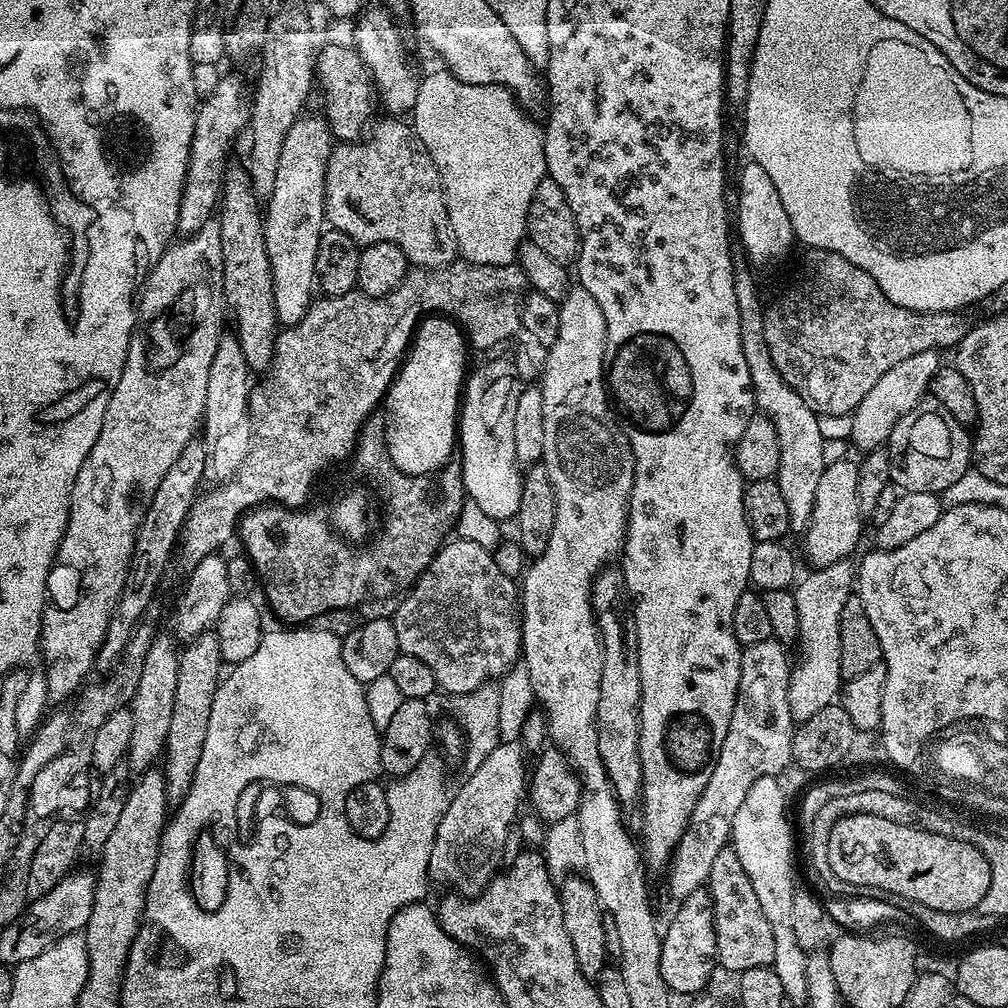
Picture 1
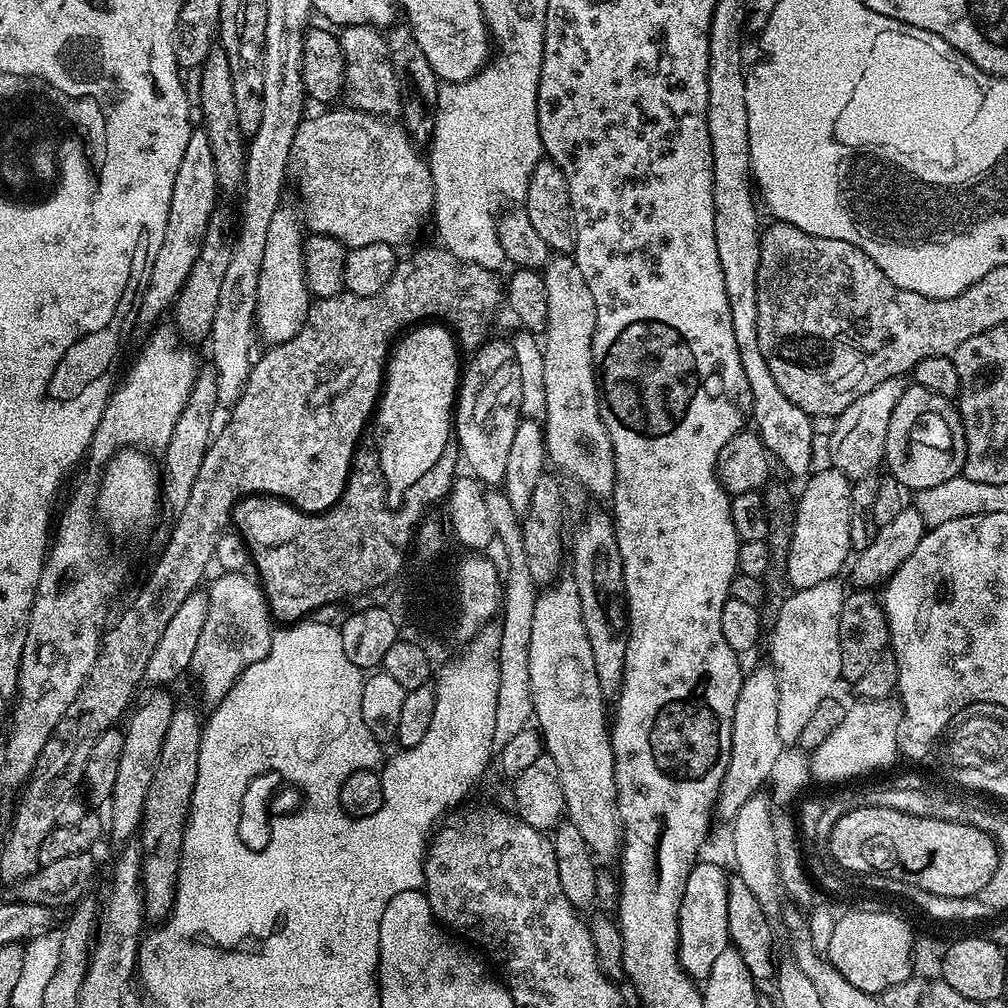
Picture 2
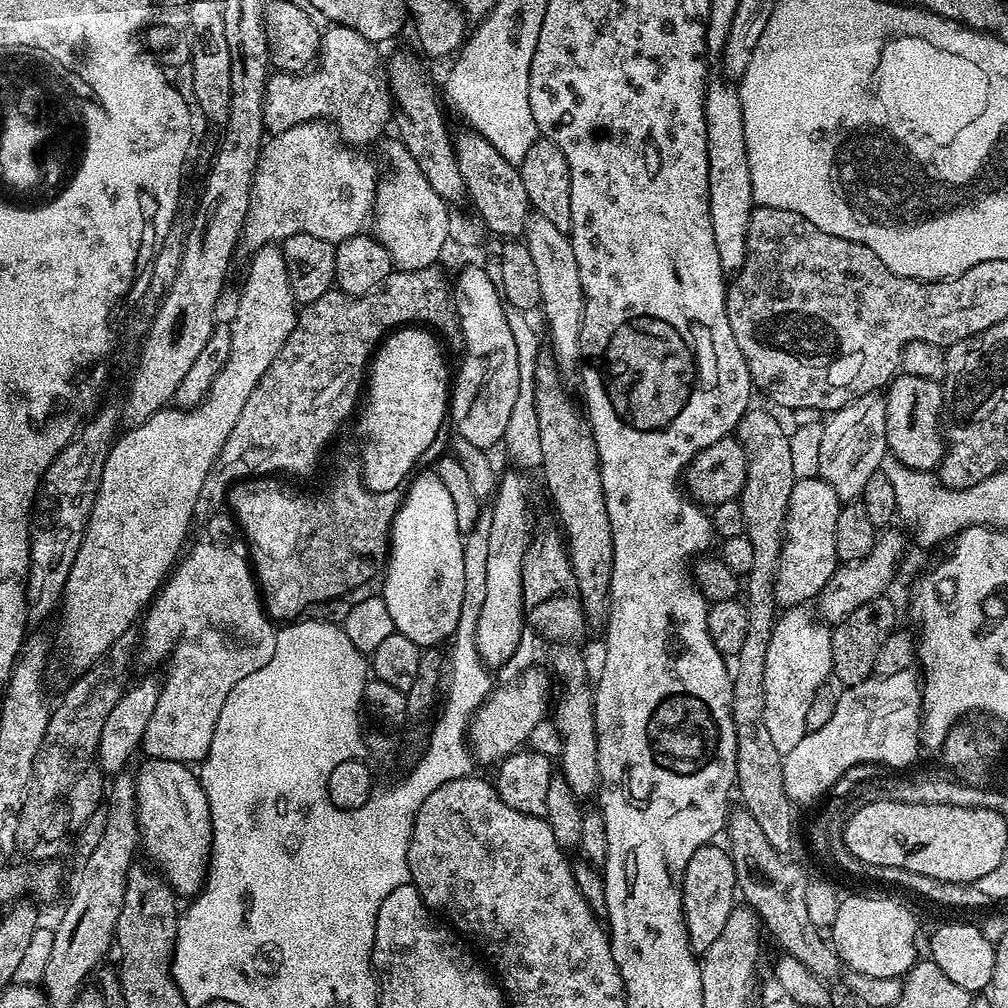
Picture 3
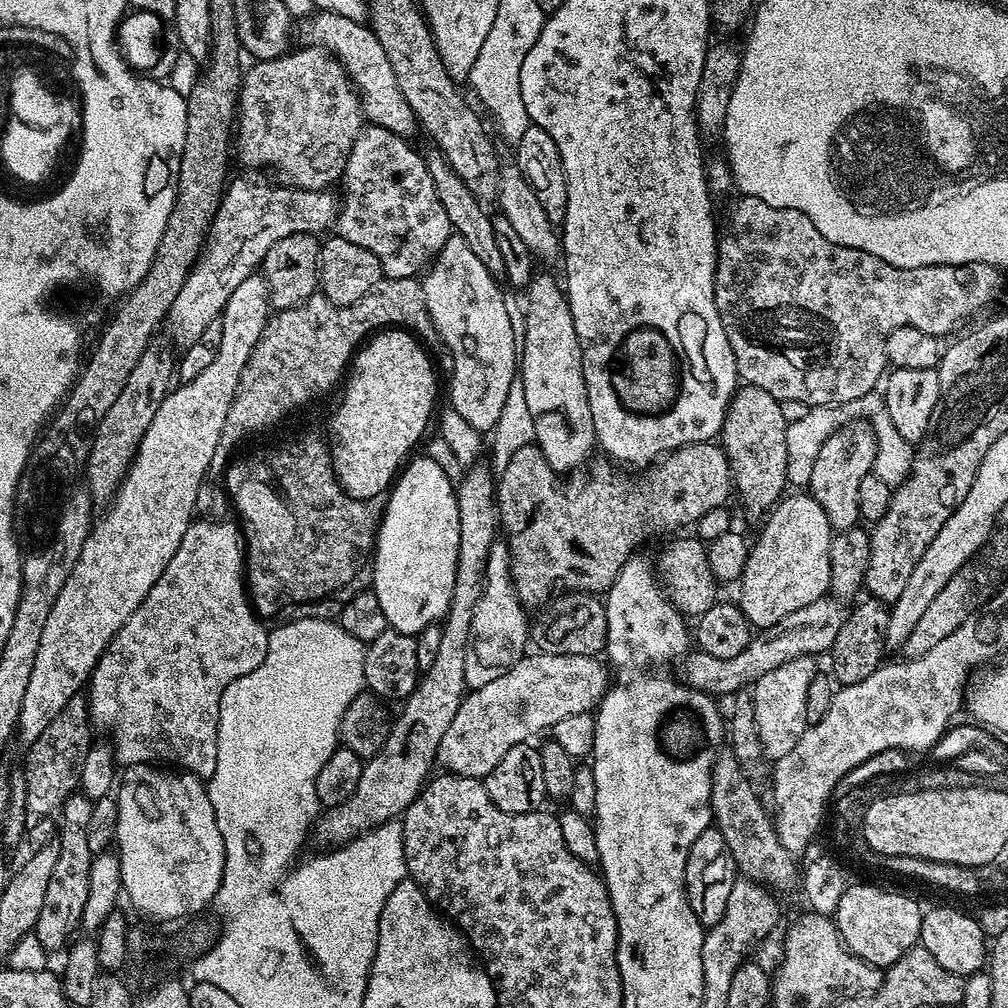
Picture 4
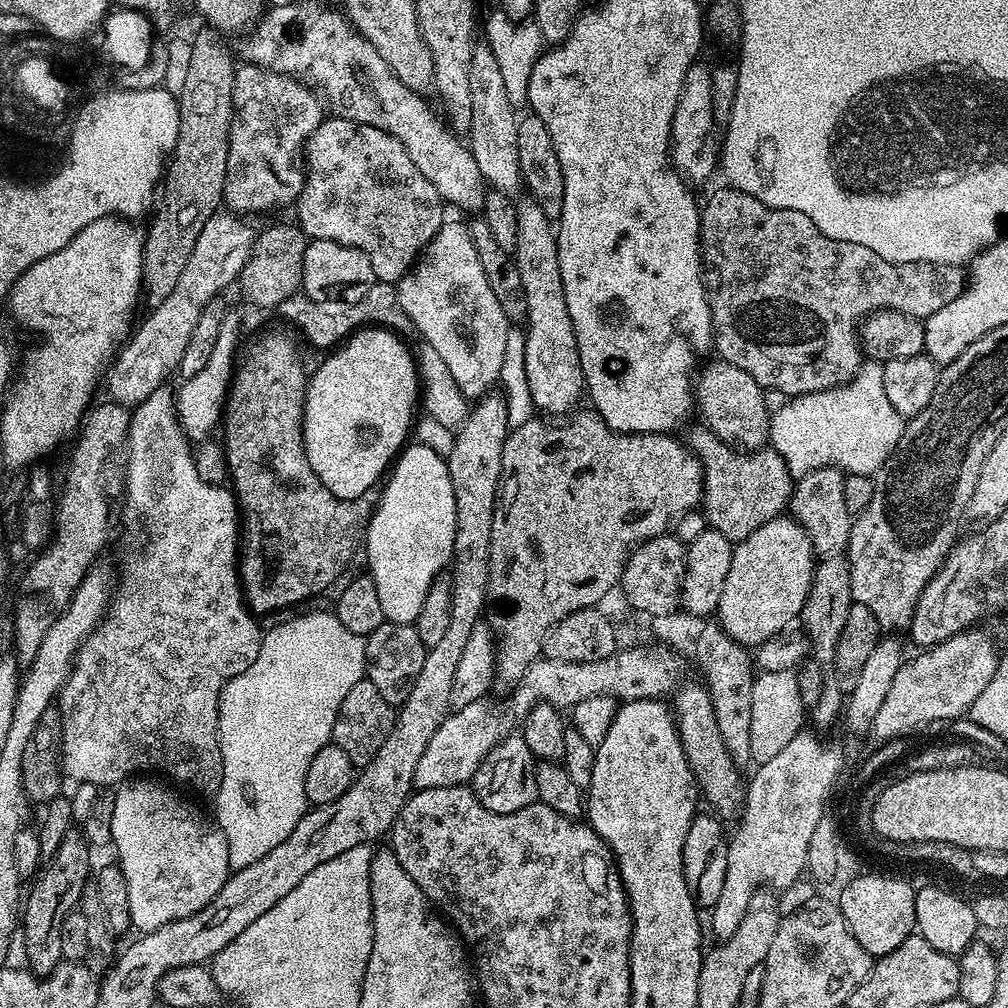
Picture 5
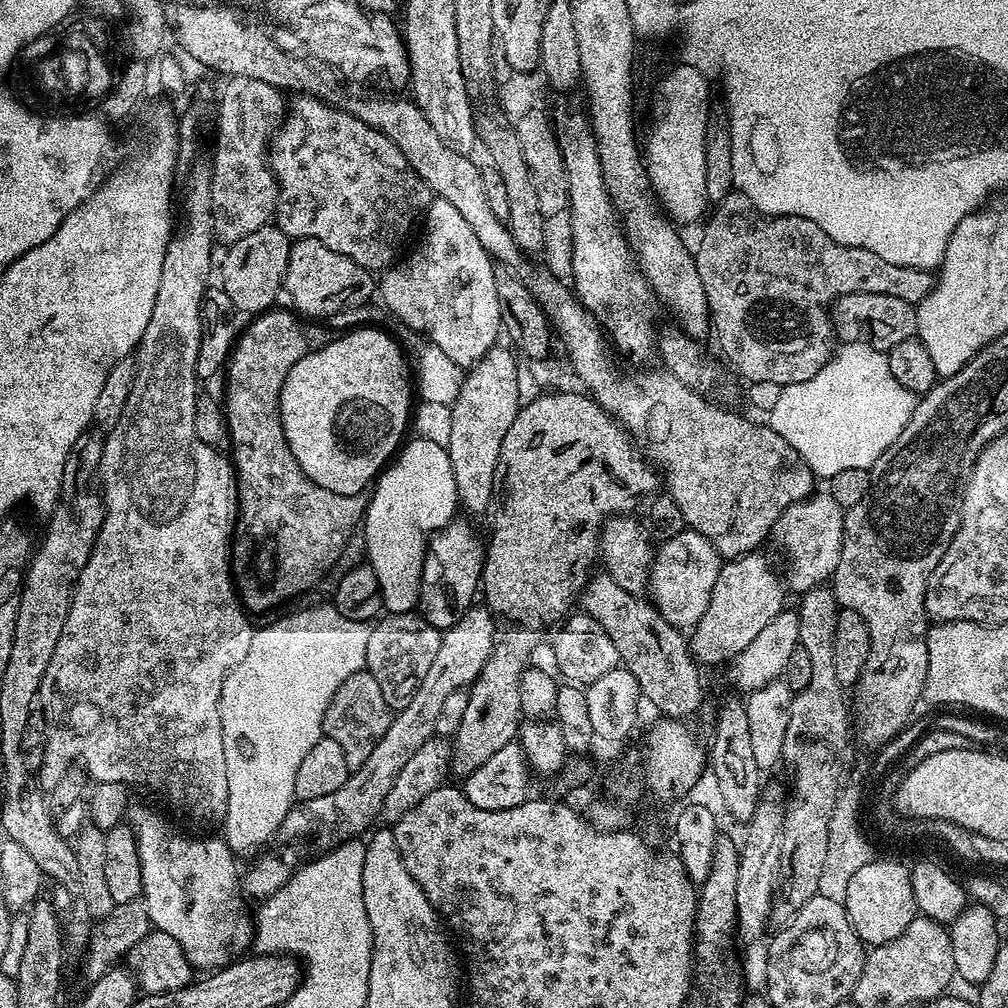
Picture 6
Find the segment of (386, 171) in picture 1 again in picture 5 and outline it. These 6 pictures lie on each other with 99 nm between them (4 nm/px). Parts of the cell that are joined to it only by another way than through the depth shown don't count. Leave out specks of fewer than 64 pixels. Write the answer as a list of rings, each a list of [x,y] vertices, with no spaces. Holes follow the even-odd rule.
[[[221,210],[212,215],[206,226],[202,226],[202,234],[198,234],[198,242],[194,242],[194,250],[190,253],[190,262],[186,262],[186,270],[182,270],[170,298],[147,313],[149,316],[141,322],[140,329],[138,324],[111,361],[106,372],[111,403],[125,406],[141,404],[165,383],[164,376],[177,369],[182,362],[182,354],[186,354],[186,342],[190,342],[194,326],[198,326],[202,310],[221,295],[223,288],[237,283],[250,258],[252,243],[258,232],[244,220],[247,219],[243,215]]]

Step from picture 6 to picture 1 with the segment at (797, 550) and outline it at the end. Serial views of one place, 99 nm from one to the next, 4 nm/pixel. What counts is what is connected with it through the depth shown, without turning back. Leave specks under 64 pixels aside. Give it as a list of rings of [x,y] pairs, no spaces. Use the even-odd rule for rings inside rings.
[[[935,348],[922,350],[922,354],[913,354],[911,358],[898,362],[898,366],[886,370],[886,374],[882,374],[882,378],[874,382],[870,394],[866,394],[866,398],[862,398],[855,412],[851,413],[850,444],[860,448],[861,453],[873,452],[876,448],[885,447],[897,422],[929,395],[932,380],[937,370],[942,367],[940,356],[941,353]]]

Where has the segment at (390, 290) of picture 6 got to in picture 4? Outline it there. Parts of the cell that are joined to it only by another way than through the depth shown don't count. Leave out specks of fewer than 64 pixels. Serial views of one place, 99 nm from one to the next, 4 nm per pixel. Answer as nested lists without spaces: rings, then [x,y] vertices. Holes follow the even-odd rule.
[[[455,234],[442,246],[430,265],[430,270],[422,276],[426,310],[436,328],[439,343],[444,343],[454,358],[454,368],[450,373],[452,381],[448,384],[450,407],[462,414],[474,430],[481,434],[491,433],[498,418],[502,418],[502,406],[506,406],[506,394],[518,379],[518,346],[514,342],[514,330],[510,327],[510,314],[506,314],[505,289],[499,288],[497,277],[482,266],[478,254],[466,246],[466,238]]]

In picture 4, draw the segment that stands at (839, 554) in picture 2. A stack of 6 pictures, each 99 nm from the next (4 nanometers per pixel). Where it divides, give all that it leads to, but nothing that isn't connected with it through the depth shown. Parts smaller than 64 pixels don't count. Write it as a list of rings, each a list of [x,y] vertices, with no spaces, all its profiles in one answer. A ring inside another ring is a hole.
[[[792,490],[781,496],[760,527],[756,541],[751,541],[744,573],[738,581],[740,609],[756,630],[774,626],[774,622],[782,622],[786,614],[794,614],[794,610],[802,610],[802,606],[810,606],[810,602],[818,602],[829,595],[830,542],[834,535],[832,523],[826,518],[822,506],[818,506],[816,499],[804,490]]]

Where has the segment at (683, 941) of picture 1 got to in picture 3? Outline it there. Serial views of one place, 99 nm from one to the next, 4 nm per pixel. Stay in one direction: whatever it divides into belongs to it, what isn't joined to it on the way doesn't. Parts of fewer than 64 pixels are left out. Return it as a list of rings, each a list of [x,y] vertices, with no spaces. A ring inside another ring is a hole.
[[[719,843],[703,844],[694,850],[694,858],[686,862],[684,881],[682,882],[682,898],[684,899],[684,921],[688,927],[688,941],[693,952],[702,954],[710,950],[711,944],[722,934],[726,926],[726,918],[730,918],[734,905],[738,900],[736,887],[736,871],[732,861],[732,853]]]

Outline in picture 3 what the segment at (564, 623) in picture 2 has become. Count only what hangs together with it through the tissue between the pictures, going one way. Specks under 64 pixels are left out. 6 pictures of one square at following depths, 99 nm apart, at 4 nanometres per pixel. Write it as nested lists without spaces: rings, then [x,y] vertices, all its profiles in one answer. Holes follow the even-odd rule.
[[[560,646],[552,656],[552,668],[560,679],[564,689],[560,692],[560,701],[555,701],[554,721],[560,732],[561,750],[558,757],[559,771],[566,778],[570,790],[578,798],[595,797],[600,786],[598,774],[598,742],[596,741],[596,705],[594,703],[594,688],[588,684],[588,668],[584,660],[575,652],[575,647]]]

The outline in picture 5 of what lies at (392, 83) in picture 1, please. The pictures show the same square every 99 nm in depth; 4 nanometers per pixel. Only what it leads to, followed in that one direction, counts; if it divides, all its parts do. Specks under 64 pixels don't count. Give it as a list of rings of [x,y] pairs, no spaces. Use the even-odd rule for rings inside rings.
[[[241,63],[234,78],[232,95],[232,129],[230,130],[230,154],[226,158],[226,186],[224,204],[237,214],[268,212],[271,208],[291,205],[300,197],[305,173],[302,171],[302,153],[310,134],[326,118],[326,108],[321,97],[302,80],[294,76],[278,74],[257,64]]]

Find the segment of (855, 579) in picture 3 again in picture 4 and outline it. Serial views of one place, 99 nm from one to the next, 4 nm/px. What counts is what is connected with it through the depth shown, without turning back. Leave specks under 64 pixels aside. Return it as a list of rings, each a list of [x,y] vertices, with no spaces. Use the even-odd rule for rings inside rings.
[[[825,598],[818,602],[810,602],[810,606],[802,606],[802,610],[794,610],[794,614],[786,614],[782,622],[774,622],[774,626],[761,628],[753,635],[751,642],[742,650],[742,654],[734,654],[734,658],[714,658],[714,654],[706,654],[692,650],[683,657],[679,675],[689,688],[697,688],[713,698],[731,697],[745,686],[755,684],[762,674],[770,674],[782,662],[788,662],[799,656],[819,657],[819,652],[827,653],[831,649],[834,638],[838,638],[838,630],[842,630],[842,622],[848,616],[845,601]]]

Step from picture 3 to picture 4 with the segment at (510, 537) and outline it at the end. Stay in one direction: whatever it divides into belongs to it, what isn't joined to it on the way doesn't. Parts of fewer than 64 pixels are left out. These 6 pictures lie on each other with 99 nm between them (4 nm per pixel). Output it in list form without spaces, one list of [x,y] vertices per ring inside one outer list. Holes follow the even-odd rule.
[[[497,542],[490,546],[482,598],[478,598],[478,606],[474,606],[474,622],[470,622],[470,642],[466,646],[468,688],[475,689],[497,681],[525,655],[529,644],[530,616],[512,581],[512,555],[507,543]]]

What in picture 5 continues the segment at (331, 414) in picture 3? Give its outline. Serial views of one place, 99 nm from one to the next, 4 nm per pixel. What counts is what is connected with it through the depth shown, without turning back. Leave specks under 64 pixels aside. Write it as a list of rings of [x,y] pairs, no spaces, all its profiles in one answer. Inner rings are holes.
[[[380,281],[372,284],[367,294],[356,303],[314,302],[309,296],[297,294],[286,298],[286,302],[280,304],[278,315],[292,324],[297,324],[301,334],[314,347],[328,348],[324,350],[335,349],[361,326],[383,326],[404,336],[415,333],[409,316],[402,310],[401,303],[398,302],[395,287]]]

